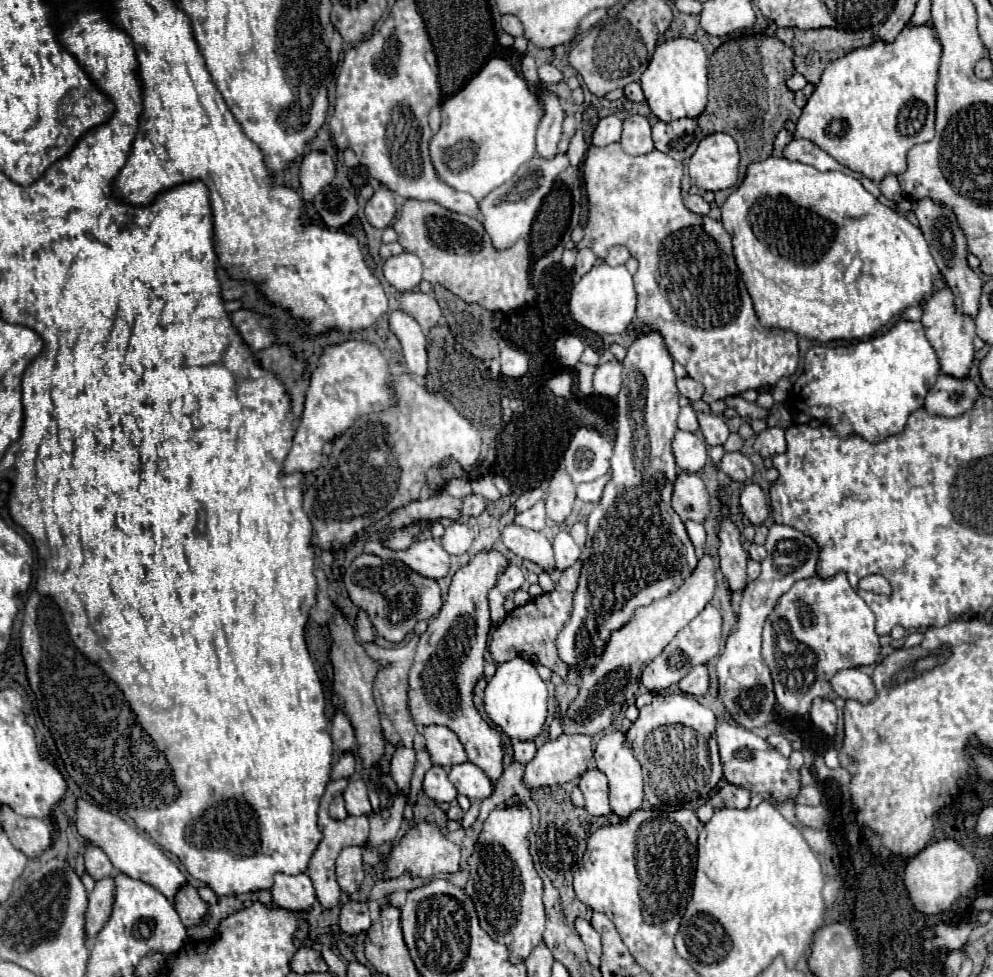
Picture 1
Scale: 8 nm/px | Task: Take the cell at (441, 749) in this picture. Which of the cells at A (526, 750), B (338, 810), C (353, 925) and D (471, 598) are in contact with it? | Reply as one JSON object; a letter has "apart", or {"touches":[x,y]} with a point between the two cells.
{"A":"apart","B":"apart","C":"apart","D":{"touches":[451,731]}}

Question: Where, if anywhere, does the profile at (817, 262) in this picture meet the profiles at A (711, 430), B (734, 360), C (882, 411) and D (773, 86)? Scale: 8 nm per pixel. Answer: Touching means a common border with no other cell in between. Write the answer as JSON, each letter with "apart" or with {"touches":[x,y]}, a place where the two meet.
{"A":"apart","B":{"touches":[747,288]},"C":{"touches":[862,338]},"D":{"touches":[757,160]}}

